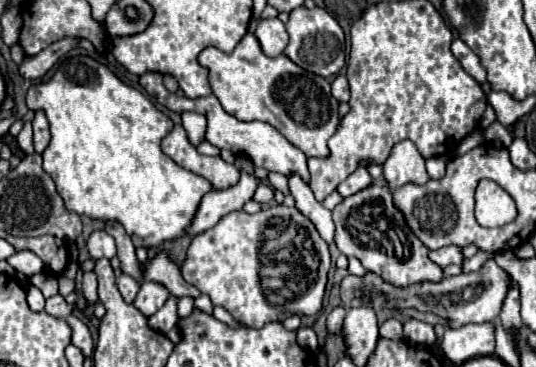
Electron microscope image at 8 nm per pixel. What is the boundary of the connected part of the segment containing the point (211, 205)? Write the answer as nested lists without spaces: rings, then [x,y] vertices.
[[[237,157],[234,165],[242,170],[240,181],[234,187],[228,187],[226,191],[206,193],[200,201],[200,207],[198,207],[190,227],[186,229],[186,235],[194,237],[196,233],[212,229],[222,217],[226,217],[232,211],[242,209],[244,203],[252,199],[256,185],[258,185],[258,179],[252,177],[254,165],[248,161],[248,158],[244,157]]]

